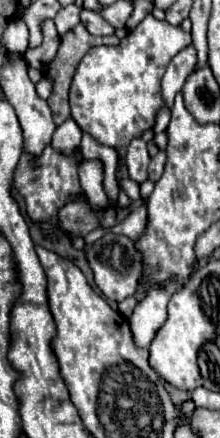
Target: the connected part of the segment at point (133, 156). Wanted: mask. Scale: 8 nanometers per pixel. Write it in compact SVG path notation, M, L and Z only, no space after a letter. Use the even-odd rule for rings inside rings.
M135 138L129 144L125 162L129 168L129 176L137 180L139 184L143 184L147 180L147 168L149 168L149 152L147 152L147 144L143 138Z

